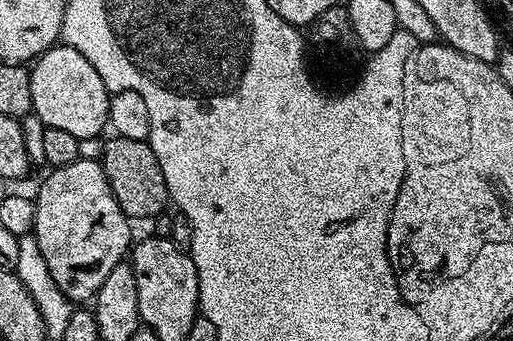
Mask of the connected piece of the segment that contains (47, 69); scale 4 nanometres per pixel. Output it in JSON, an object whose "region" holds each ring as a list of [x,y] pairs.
{"region":[[[65,44],[51,46],[38,55],[29,72],[32,113],[45,126],[60,128],[80,140],[94,138],[107,129],[111,93],[104,88],[104,80],[100,80],[96,68],[76,48]]]}

